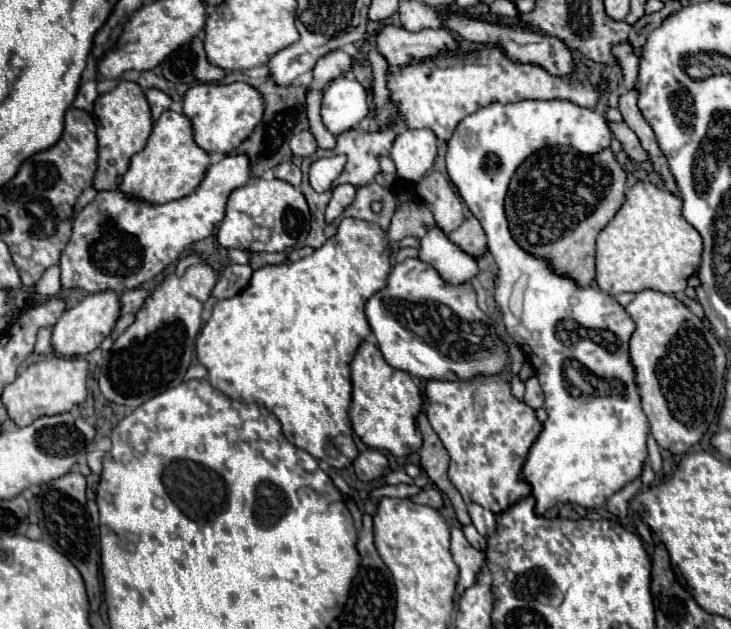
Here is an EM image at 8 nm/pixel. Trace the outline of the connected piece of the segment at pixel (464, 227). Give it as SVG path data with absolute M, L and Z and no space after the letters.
M476 217L464 219L464 223L454 233L448 233L448 239L476 259L488 251L486 249L486 233Z

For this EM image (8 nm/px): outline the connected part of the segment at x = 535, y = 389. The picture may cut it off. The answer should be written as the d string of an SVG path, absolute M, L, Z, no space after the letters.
M536 376L529 378L525 382L524 401L530 407L534 407L534 409L538 409L538 407L544 405L544 393L540 389L540 384Z

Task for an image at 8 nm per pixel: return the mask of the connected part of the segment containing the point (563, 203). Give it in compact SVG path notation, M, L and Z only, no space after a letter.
M568 145L542 147L516 169L508 187L504 207L514 239L528 253L546 257L554 271L576 279L582 287L592 285L596 277L596 237L622 207L622 201L626 199L626 177L628 173L616 161L610 147L596 155L584 155Z

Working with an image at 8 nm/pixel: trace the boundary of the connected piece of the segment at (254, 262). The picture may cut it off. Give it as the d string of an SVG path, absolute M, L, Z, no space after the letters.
M252 253L250 257L250 267L260 269L264 265L276 265L280 263L280 253Z

